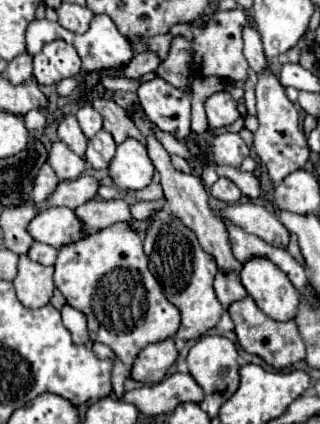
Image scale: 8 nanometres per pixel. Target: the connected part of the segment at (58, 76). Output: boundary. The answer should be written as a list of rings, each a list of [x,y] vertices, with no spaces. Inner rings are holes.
[[[61,39],[47,43],[43,47],[43,51],[33,57],[33,75],[35,75],[37,83],[41,83],[41,85],[57,85],[61,79],[77,77],[79,73],[81,73],[81,59],[79,59],[75,47]]]

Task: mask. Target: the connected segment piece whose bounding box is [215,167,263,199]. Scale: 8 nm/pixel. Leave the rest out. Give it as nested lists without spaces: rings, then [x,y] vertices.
[[[215,167],[215,171],[217,171],[217,175],[223,175],[223,177],[231,179],[241,189],[243,195],[247,195],[251,199],[263,197],[261,183],[253,173],[243,173],[241,169],[233,169],[233,167]]]

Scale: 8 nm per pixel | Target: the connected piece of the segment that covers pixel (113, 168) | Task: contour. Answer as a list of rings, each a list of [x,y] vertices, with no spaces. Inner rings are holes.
[[[127,139],[117,147],[117,153],[111,159],[107,171],[115,187],[139,191],[151,183],[155,169],[147,155],[147,149],[139,141]]]

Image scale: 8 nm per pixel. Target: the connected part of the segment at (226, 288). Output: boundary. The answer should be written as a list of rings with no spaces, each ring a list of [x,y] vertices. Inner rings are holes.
[[[221,271],[215,277],[215,293],[225,309],[229,309],[231,303],[247,297],[247,291],[241,285],[241,281],[237,279],[237,275],[235,273],[221,273]]]

